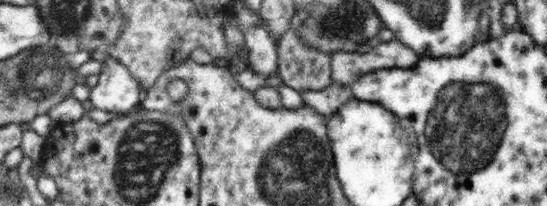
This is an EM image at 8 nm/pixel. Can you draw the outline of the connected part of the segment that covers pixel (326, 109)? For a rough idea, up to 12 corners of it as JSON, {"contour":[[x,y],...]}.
{"contour":[[333,82],[299,91],[306,105],[331,117],[348,99],[350,86]]}

